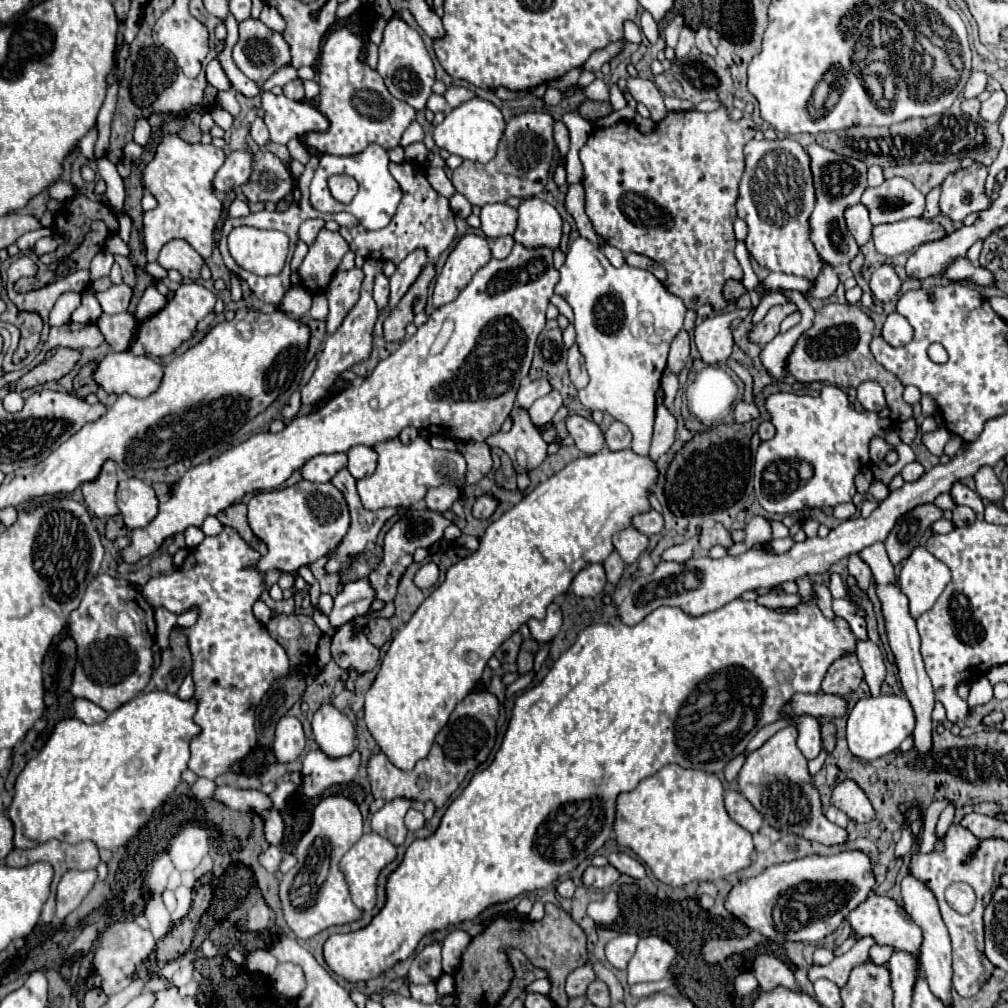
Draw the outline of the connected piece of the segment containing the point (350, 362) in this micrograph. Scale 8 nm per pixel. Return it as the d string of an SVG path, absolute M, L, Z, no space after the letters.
M366 260L362 270L364 270L364 282L362 282L360 300L348 312L348 316L342 320L340 328L324 340L322 350L318 354L316 370L312 374L312 380L308 380L308 384L302 388L302 404L316 404L320 398L324 398L328 388L334 384L334 380L342 372L346 372L348 368L352 368L354 364L358 364L358 362L362 362L362 360L366 360L370 356L370 350L372 350L372 328L374 328L376 318L378 318L378 308L376 308L376 302L372 298L372 284L374 284L374 274L378 274L382 270L382 262Z

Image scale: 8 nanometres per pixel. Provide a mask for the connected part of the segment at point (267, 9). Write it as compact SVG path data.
M265 5L260 13L259 20L267 25L271 30L283 33L286 23L275 8Z

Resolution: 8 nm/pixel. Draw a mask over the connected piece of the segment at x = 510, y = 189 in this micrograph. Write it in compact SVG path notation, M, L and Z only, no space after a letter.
M524 112L510 118L504 136L500 138L498 152L488 164L474 164L464 160L452 176L454 188L474 206L490 202L506 202L510 196L536 196L542 192L550 178L550 168L556 158L554 118L546 112Z

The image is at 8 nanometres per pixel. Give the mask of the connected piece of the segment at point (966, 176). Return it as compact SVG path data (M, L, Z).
M972 164L958 172L952 172L942 182L940 210L950 220L960 222L964 216L972 212L982 212L988 208L990 200L984 194L984 182L988 178L988 166Z

